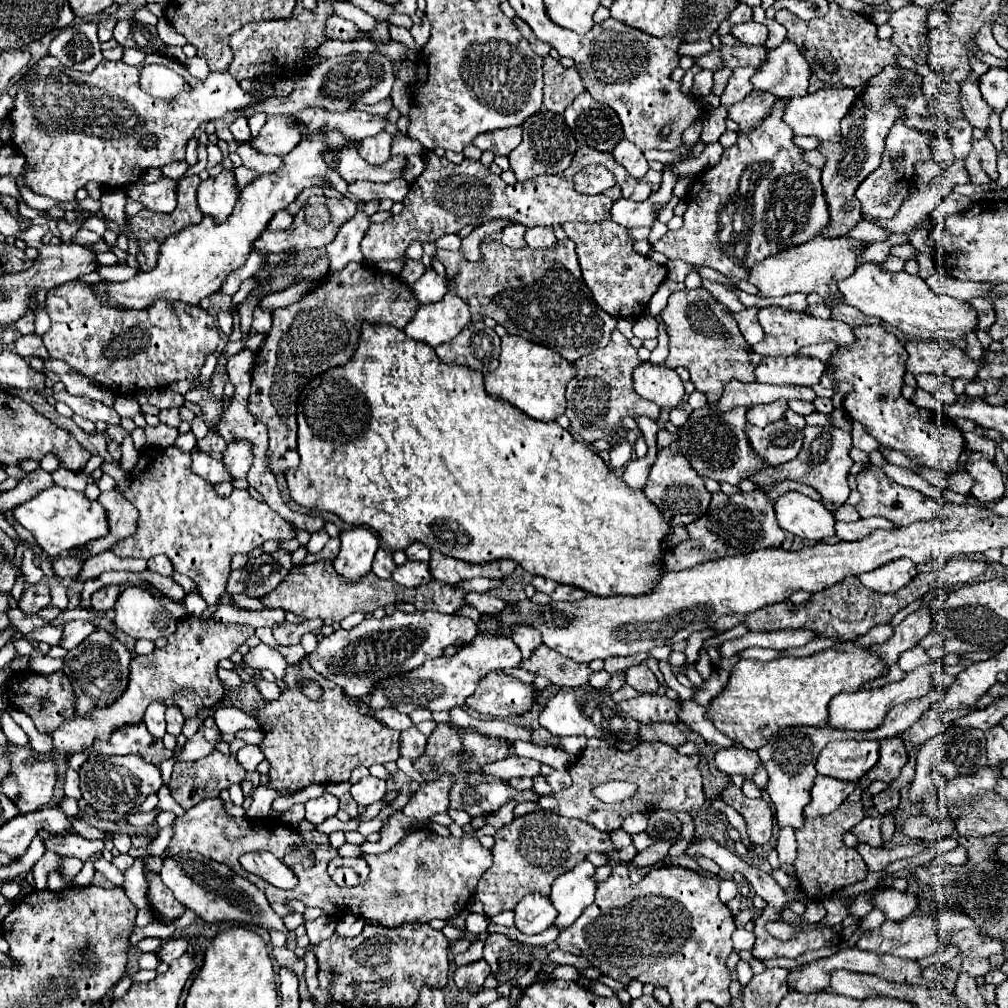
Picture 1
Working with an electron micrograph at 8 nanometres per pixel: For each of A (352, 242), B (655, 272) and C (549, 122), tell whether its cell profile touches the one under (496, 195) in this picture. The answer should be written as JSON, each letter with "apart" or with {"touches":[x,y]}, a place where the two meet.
{"A":{"touches":[360,243]},"B":{"touches":[586,222]},"C":{"touches":[551,174]}}

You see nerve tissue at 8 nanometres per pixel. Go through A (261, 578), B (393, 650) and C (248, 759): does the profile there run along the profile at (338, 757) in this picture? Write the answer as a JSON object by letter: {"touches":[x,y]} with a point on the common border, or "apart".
{"A":"apart","B":{"touches":[343,690]},"C":{"touches":[262,751]}}

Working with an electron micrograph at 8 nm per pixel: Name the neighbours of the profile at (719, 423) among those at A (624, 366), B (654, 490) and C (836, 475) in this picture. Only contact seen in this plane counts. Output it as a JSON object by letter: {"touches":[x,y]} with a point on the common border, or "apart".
{"A":"apart","B":{"touches":[689,463]},"C":{"touches":[759,472]}}

